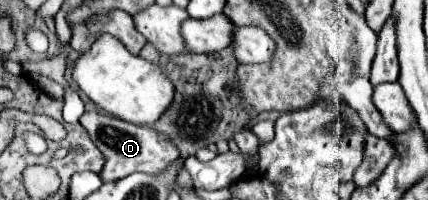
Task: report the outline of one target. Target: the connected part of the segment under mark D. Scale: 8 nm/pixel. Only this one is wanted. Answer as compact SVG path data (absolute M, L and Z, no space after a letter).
M97 110L85 112L79 118L79 122L87 130L91 142L105 154L107 162L101 172L103 182L113 182L113 180L119 180L133 172L161 174L161 170L165 170L165 166L173 164L179 158L179 150L173 146L173 142L169 142L169 138L165 138L165 134L161 134L153 128L129 124L125 120L117 120L109 114L97 112Z

